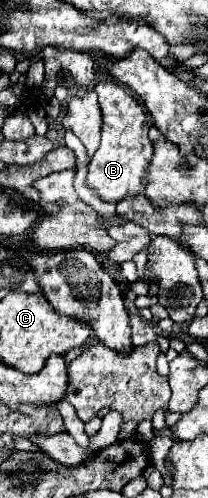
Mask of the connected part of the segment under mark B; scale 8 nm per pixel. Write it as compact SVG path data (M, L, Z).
M111 80L99 82L95 86L99 96L99 106L103 114L101 144L87 166L87 186L105 202L121 202L127 196L145 196L145 172L153 156L153 142L147 136L149 118L143 106L129 94L129 90Z

